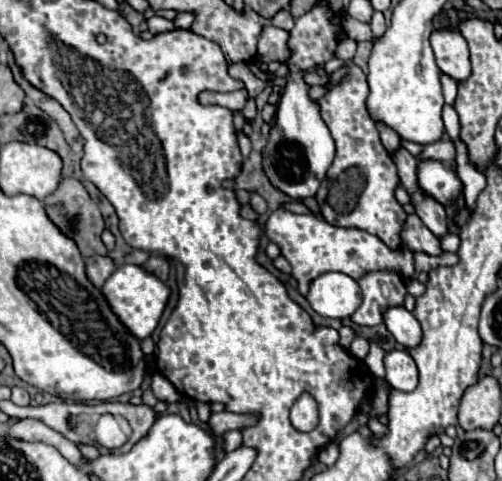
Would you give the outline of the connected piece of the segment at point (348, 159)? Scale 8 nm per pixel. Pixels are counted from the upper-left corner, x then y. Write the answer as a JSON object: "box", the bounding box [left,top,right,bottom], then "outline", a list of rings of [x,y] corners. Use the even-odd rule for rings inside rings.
{"box":[318,66,406,250],"outline":[[[350,66],[350,78],[328,90],[320,100],[320,114],[326,122],[334,142],[336,158],[320,188],[318,206],[326,222],[340,228],[360,228],[378,236],[390,250],[402,248],[402,226],[406,222],[404,208],[396,202],[394,190],[400,184],[400,176],[392,156],[376,134],[374,120],[366,110],[366,98],[370,94],[364,72],[358,66]]]}

